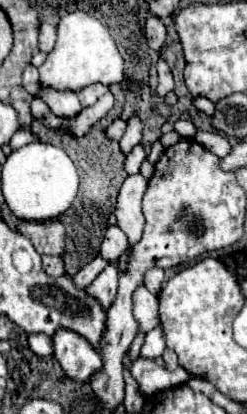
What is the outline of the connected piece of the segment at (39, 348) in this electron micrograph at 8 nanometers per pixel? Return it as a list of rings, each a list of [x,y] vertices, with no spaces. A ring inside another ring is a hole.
[[[31,334],[29,336],[29,346],[39,356],[51,356],[53,354],[53,342],[45,334]]]

